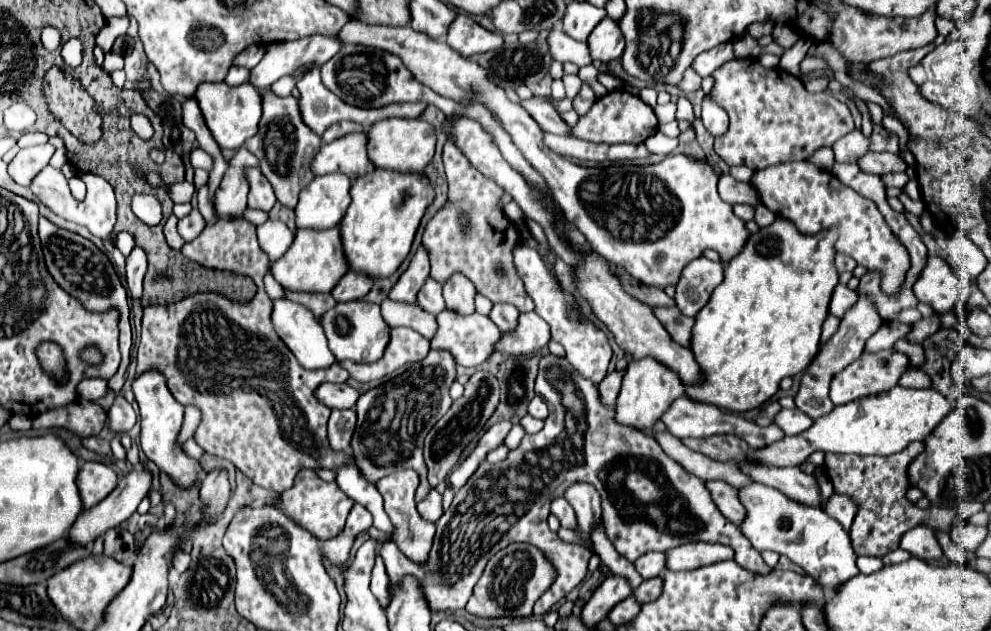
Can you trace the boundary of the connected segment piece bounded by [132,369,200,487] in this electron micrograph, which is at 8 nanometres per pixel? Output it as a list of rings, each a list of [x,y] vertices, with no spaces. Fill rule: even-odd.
[[[148,369],[138,379],[134,379],[132,381],[132,391],[134,391],[136,403],[140,407],[140,425],[142,425],[142,431],[140,431],[140,447],[142,447],[142,451],[162,471],[166,471],[178,485],[190,487],[198,479],[200,463],[196,459],[188,459],[184,455],[184,451],[174,445],[176,435],[180,431],[180,425],[182,425],[184,407],[172,397],[172,393],[166,387],[164,375],[160,371],[156,371],[156,369]]]

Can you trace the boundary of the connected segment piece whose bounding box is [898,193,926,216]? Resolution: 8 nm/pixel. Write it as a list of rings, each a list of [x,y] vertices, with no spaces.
[[[905,193],[899,195],[898,199],[903,203],[906,210],[917,216],[921,216],[926,209],[922,200],[914,201],[910,199]]]

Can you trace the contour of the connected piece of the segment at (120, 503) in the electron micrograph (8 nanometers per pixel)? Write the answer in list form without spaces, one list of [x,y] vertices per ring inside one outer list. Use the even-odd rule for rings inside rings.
[[[142,463],[134,465],[132,471],[126,473],[126,475],[118,481],[116,489],[114,489],[100,505],[96,505],[96,507],[92,507],[92,509],[86,509],[86,511],[82,511],[82,513],[78,515],[78,519],[74,521],[74,525],[72,525],[72,529],[70,529],[70,539],[72,539],[72,543],[80,543],[80,545],[88,547],[88,545],[92,545],[92,541],[94,541],[96,537],[100,537],[100,535],[104,535],[108,529],[112,529],[112,527],[124,523],[124,521],[136,511],[136,507],[138,507],[140,501],[148,495],[150,489],[152,489],[152,471],[150,471],[146,465],[142,465]]]

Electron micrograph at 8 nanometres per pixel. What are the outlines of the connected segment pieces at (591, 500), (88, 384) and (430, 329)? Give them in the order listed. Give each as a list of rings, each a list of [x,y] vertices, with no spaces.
[[[574,483],[564,493],[566,501],[574,507],[582,531],[590,531],[592,523],[600,519],[600,495],[590,483]]]
[[[84,379],[78,387],[78,395],[82,399],[88,399],[88,401],[98,401],[102,399],[104,395],[108,393],[108,381],[106,379]]]
[[[392,299],[382,301],[382,313],[390,327],[412,327],[418,333],[422,333],[426,339],[432,339],[436,333],[436,317],[426,313],[416,303],[400,303]]]

